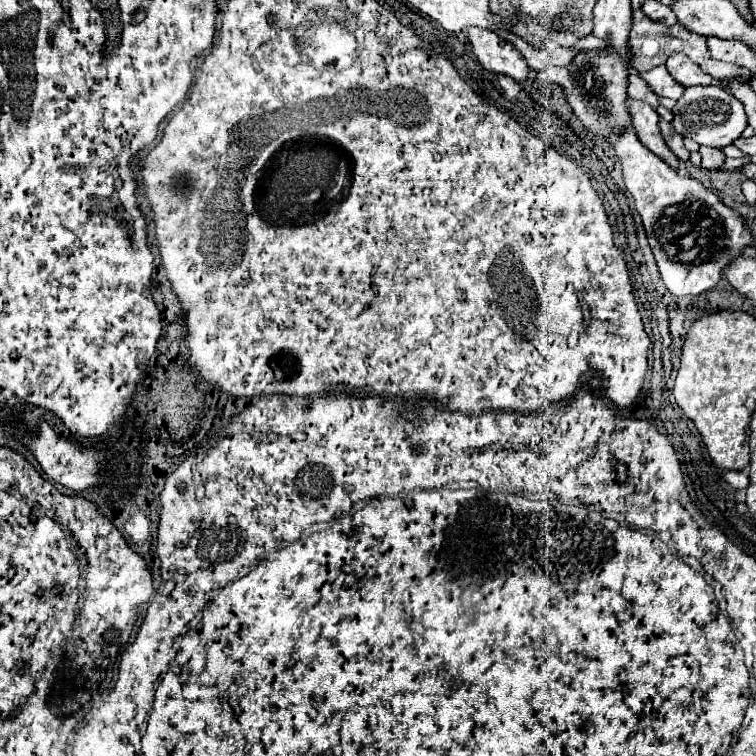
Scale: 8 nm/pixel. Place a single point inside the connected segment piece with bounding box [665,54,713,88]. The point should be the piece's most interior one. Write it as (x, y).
(687, 73)

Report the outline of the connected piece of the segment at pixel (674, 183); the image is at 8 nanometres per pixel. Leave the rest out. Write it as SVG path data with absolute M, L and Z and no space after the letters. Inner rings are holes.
M623 128L617 136L615 152L623 166L625 188L635 200L667 290L675 296L697 296L717 286L729 258L739 256L753 240L745 220L727 208L699 180L681 176L653 152L645 150L633 128ZM665 244L673 244L669 254L665 252Z

